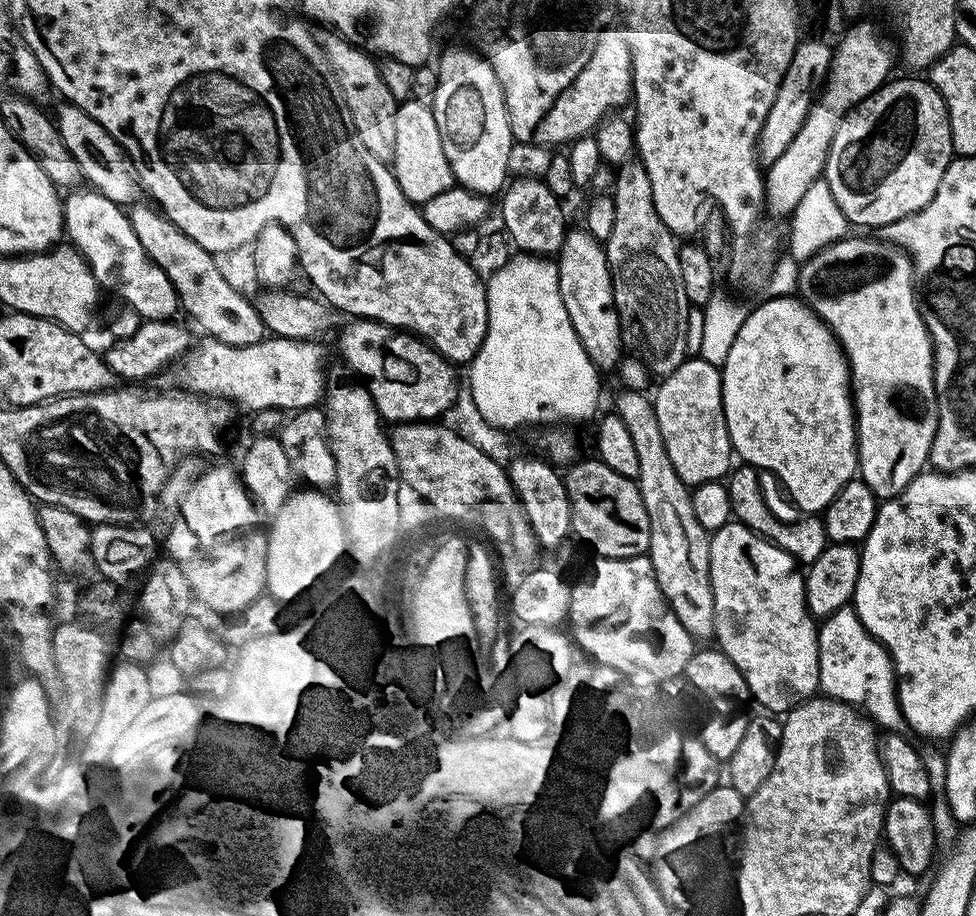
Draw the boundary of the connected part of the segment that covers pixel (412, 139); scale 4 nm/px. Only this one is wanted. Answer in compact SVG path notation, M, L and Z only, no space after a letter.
M411 98L397 103L394 154L390 167L402 194L406 194L408 201L417 206L430 202L430 198L442 194L442 190L453 187L450 162L446 162L446 150L442 150L438 122L429 105Z

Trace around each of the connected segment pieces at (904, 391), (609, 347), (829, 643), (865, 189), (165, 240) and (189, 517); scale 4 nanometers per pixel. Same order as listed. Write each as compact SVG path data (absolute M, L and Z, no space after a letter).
M849 234L844 239L834 242L830 246L826 246L822 250L818 250L818 254L814 254L810 259L803 261L799 265L800 276L797 278L797 289L799 299L803 300L817 316L823 320L827 328L829 328L836 336L836 339L840 342L840 348L844 351L844 357L848 360L848 371L850 373L850 391L854 401L854 411L856 413L856 459L858 461L858 476L866 482L866 486L870 486L872 493L878 497L881 501L886 501L891 496L900 496L902 490L906 490L906 486L910 486L910 482L919 476L921 472L925 471L926 465L929 463L928 455L932 449L932 443L934 442L934 434L938 430L938 406L936 405L936 387L934 386L934 370L932 369L932 336L928 333L928 327L924 324L924 315L920 313L920 305L918 303L918 297L916 294L916 282L914 279L914 269L912 267L912 258L908 255L904 249L899 248L897 244L891 244L889 240L882 240L872 234L864 234L868 236L855 236L855 234Z
M569 227L558 253L558 265L562 301L570 316L570 323L574 326L574 333L578 334L586 354L598 369L615 369L622 359L622 341L605 245L595 240L587 228Z
M848 605L839 608L834 614L825 617L816 637L820 667L819 691L834 700L849 704L851 708L859 708L881 729L907 733L909 727L896 697L896 672L892 669L892 660L888 657L888 651L868 633L855 607Z
M889 79L874 94L866 97L861 104L854 106L846 114L846 118L838 126L838 130L834 134L834 142L830 142L830 150L826 158L826 166L824 167L823 180L830 186L830 194L834 194L834 202L838 202L838 206L842 210L842 214L847 218L849 225L865 224L865 229L879 230L886 224L893 224L902 218L906 218L910 214L914 214L918 210L925 208L930 202L930 198L934 198L934 194L938 194L938 182L942 182L942 174L946 174L946 166L950 166L950 162L954 159L952 143L950 142L950 122L948 121L948 111L942 102L942 94L938 94L938 90L927 79L924 80L896 80Z
M137 202L127 209L128 221L130 226L134 226L134 234L138 234L138 242L142 242L142 250L159 266L170 278L174 286L176 295L180 297L180 307L186 313L189 312L202 327L205 328L207 335L214 340L220 340L224 344L229 344L235 348L250 346L254 342L265 339L266 329L262 318L258 314L255 303L251 299L247 300L230 281L224 277L222 269L216 265L217 257L213 253L207 252L194 238L182 234L174 222L170 222L163 212L155 207L150 208L145 202Z
M179 468L169 475L162 493L163 507L164 504L168 507L169 514L176 516L180 512L176 525L165 534L164 540L162 536L163 547L165 544L167 555L182 566L199 603L201 600L209 604L216 612L242 613L265 595L268 586L268 532L260 529L262 513L252 503L243 479L230 469L208 468L188 484L187 470Z

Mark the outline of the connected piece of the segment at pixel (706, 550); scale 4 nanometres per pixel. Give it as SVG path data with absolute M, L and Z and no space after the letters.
M621 391L621 396L616 400L614 412L625 423L626 430L630 432L630 439L634 442L636 460L638 462L638 474L635 481L640 485L642 502L646 502L646 514L650 514L650 546L647 557L652 562L652 569L656 575L658 586L662 594L668 599L670 610L682 622L682 626L697 641L711 641L716 634L716 607L714 606L714 590L710 582L710 534L694 518L694 506L692 505L692 493L689 485L678 478L674 466L670 462L670 454L666 454L666 442L662 442L662 430L658 430L658 414L655 403L650 402L647 395Z

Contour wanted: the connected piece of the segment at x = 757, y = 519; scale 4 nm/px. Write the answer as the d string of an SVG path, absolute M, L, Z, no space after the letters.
M741 463L729 471L726 483L735 523L746 525L751 532L756 532L774 546L786 550L786 554L790 554L796 559L797 565L807 566L812 564L814 558L818 558L818 554L822 554L822 550L828 547L830 543L823 519L819 515L808 514L800 518L804 520L796 520L791 524L790 521L775 516L772 513L771 506L768 505L767 498L764 497L763 490L760 489L760 476L761 473L757 469L745 463Z

